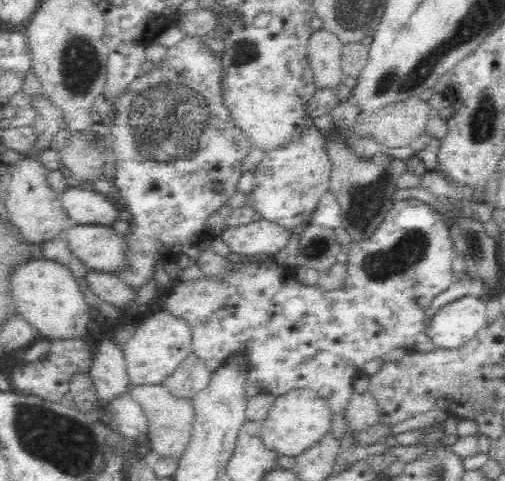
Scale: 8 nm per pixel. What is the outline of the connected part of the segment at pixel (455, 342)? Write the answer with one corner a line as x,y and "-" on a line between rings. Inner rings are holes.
466,295
454,301
435,314
431,325
426,329
425,338
432,341
436,348
452,350
462,347
470,339
476,337
476,333
487,324
486,307
486,296
476,298

